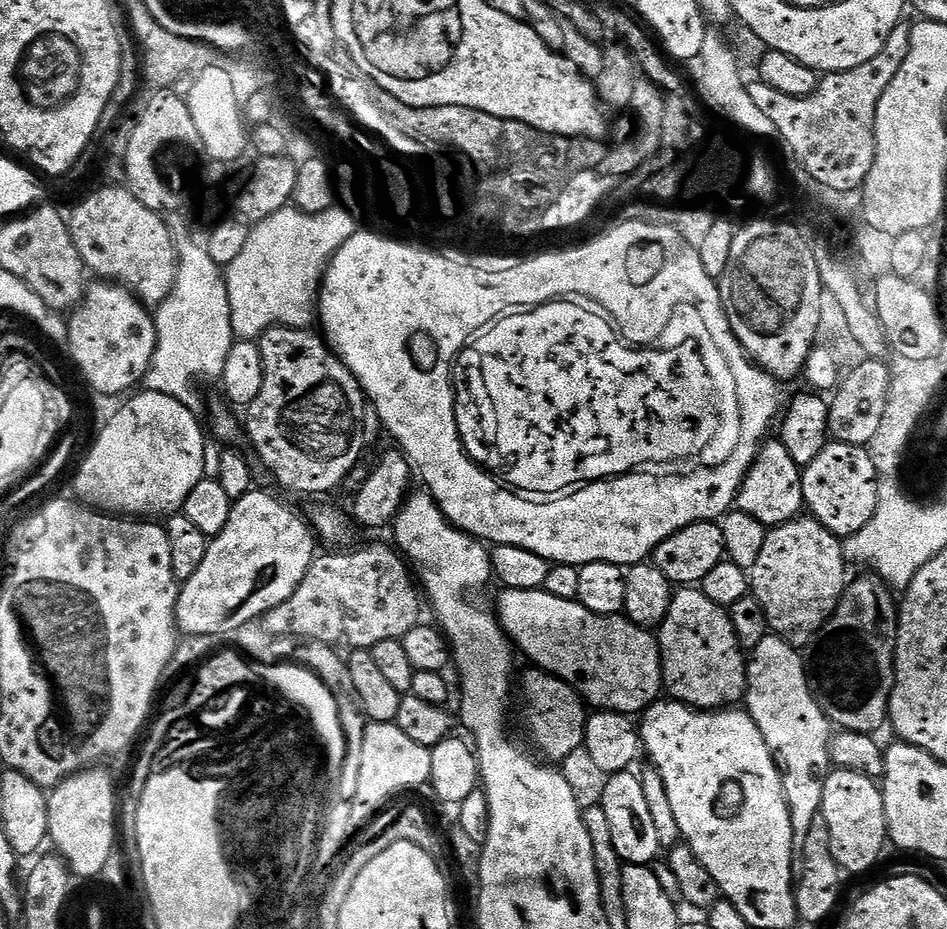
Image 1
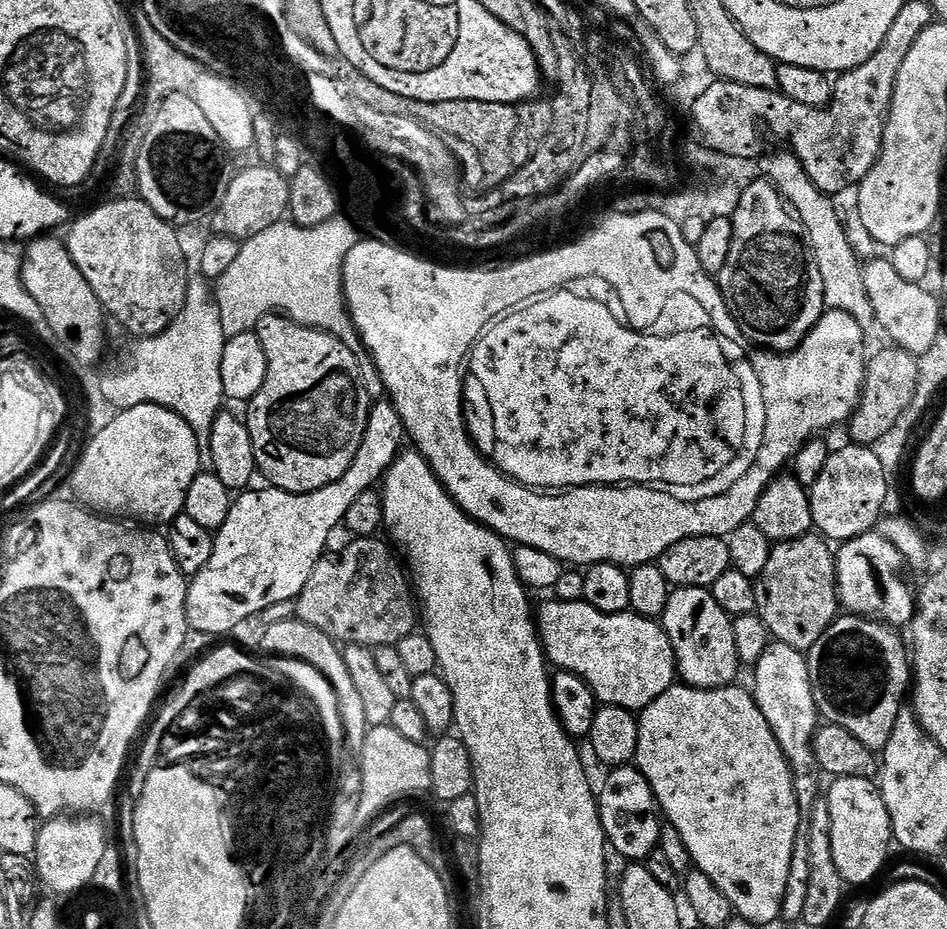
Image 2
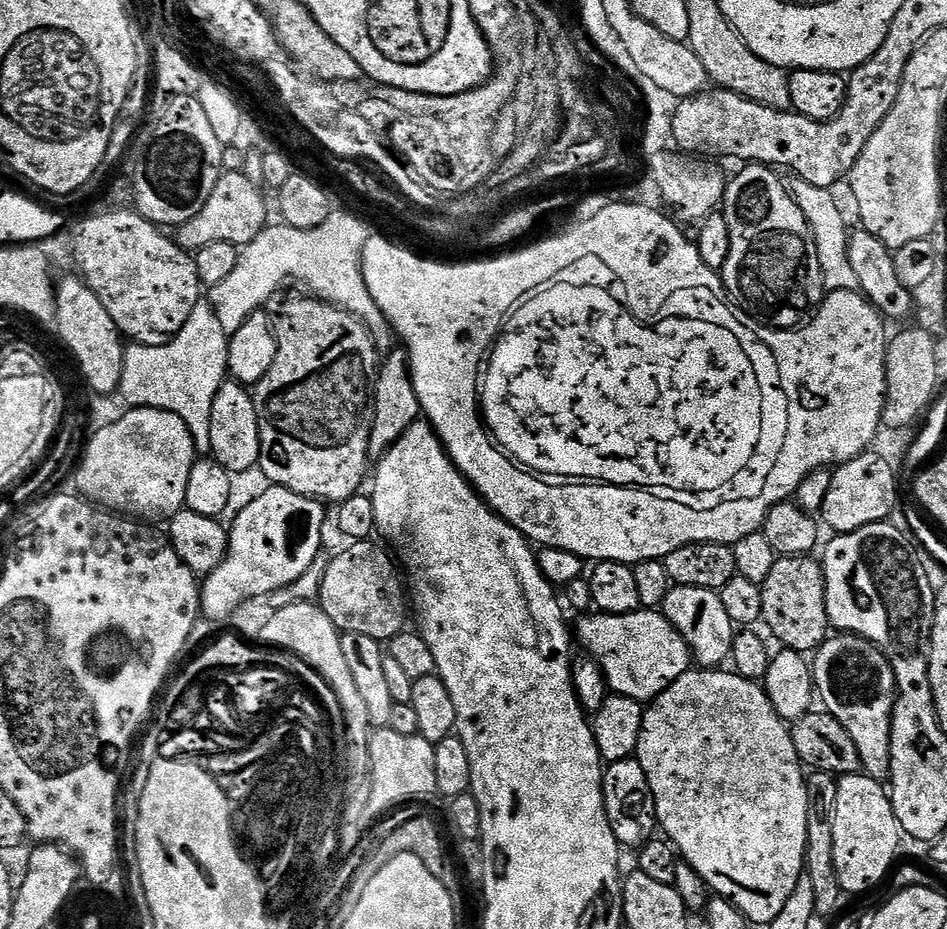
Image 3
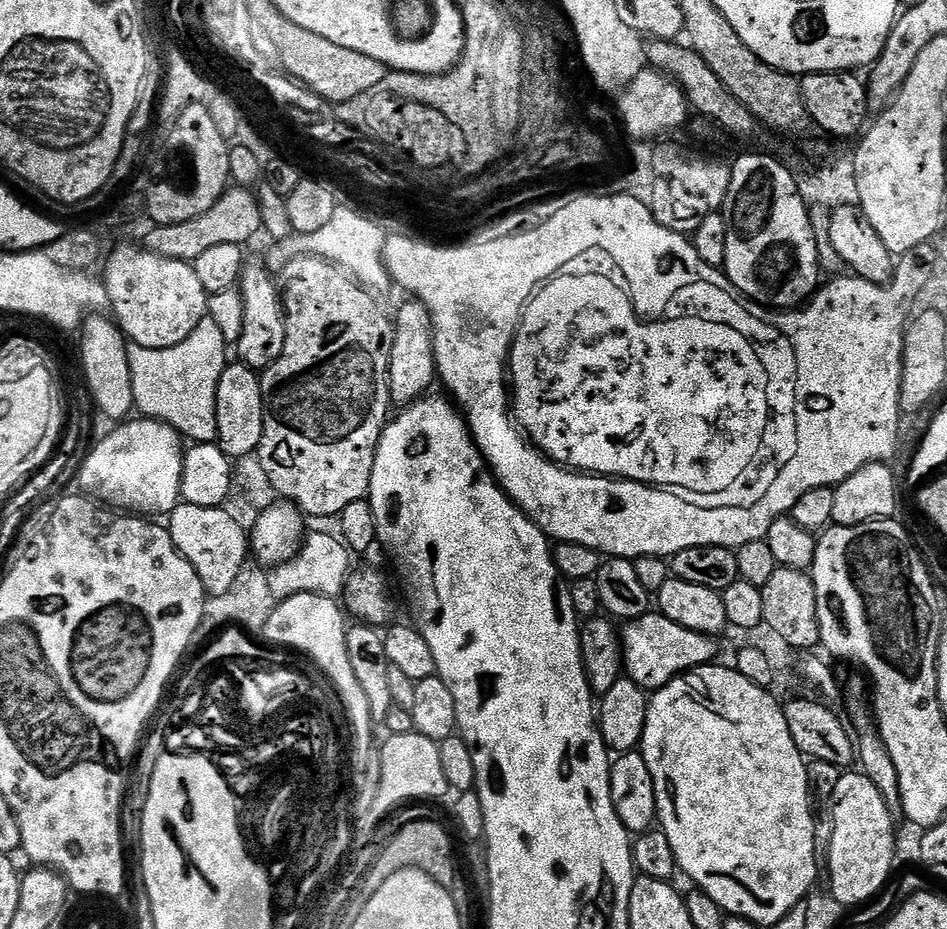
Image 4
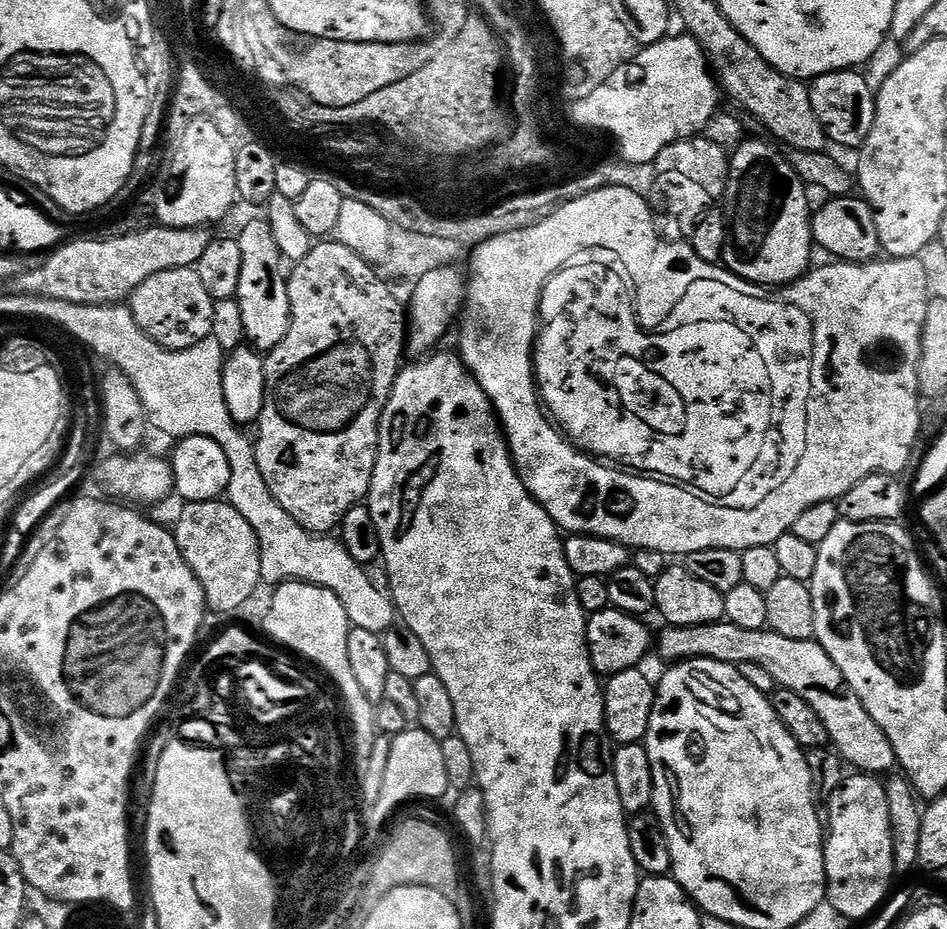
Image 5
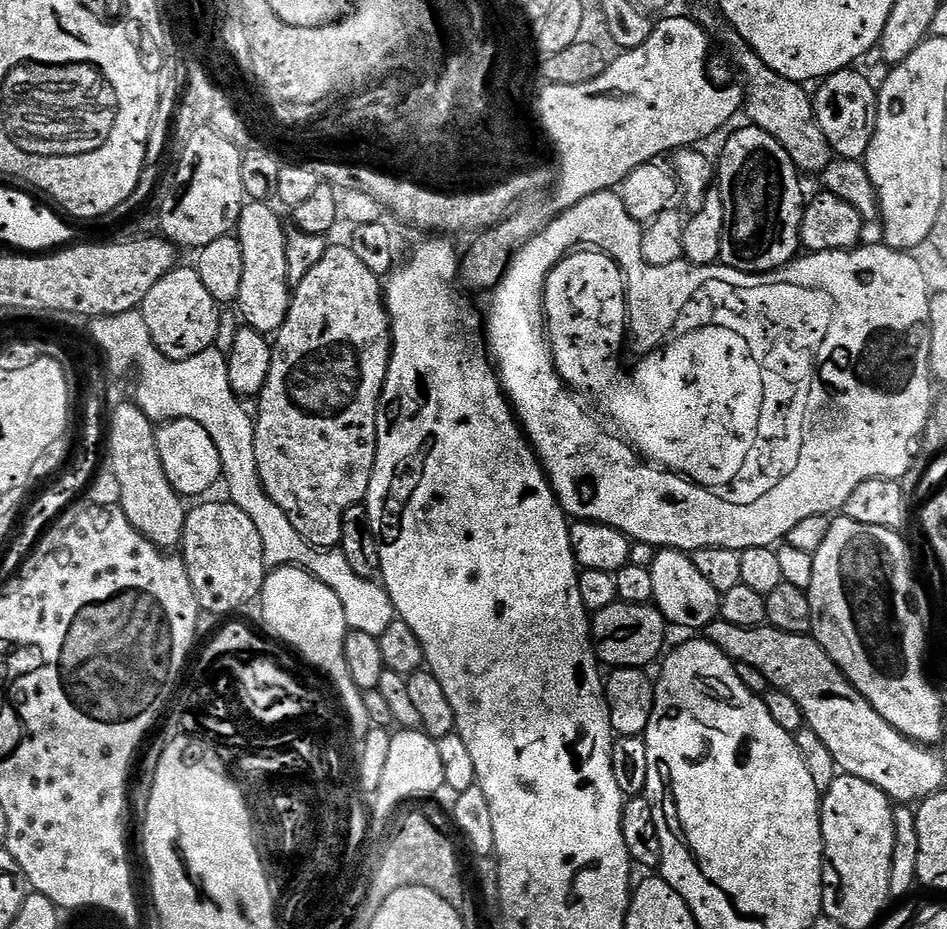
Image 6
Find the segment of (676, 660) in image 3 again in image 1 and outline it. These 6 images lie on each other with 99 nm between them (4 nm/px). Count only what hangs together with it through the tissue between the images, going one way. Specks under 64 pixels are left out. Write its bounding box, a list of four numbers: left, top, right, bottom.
[494,588,664,717]

